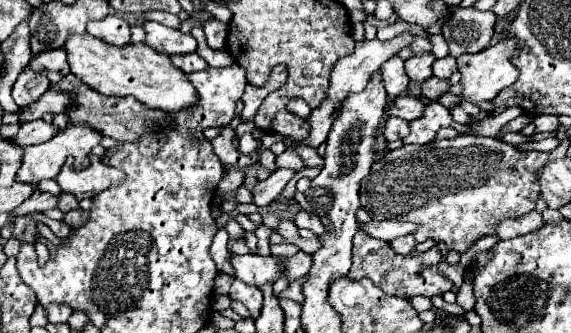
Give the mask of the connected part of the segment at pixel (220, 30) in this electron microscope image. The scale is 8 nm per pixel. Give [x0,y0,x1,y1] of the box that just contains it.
[196,20,228,50]

